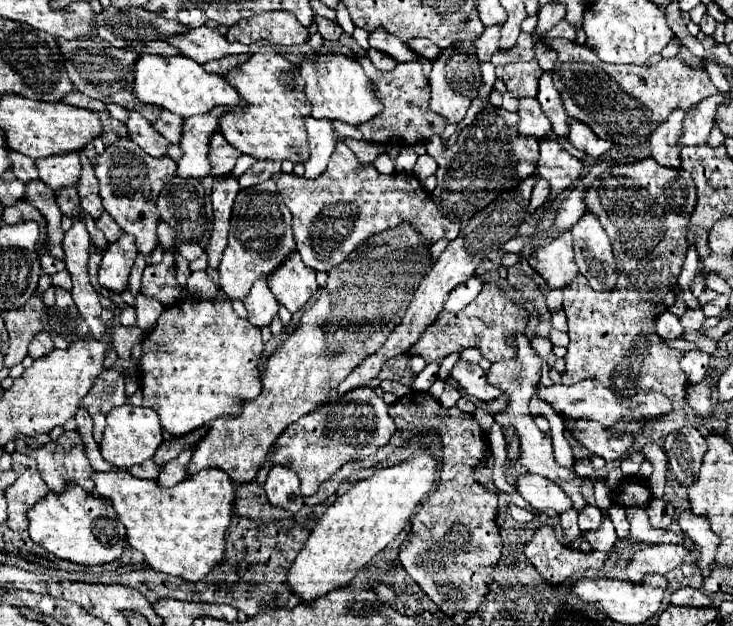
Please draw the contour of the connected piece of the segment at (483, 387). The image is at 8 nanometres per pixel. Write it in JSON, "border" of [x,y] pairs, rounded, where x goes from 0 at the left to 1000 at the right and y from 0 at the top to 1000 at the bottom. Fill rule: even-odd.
{"border":[[[625,577],[617,589],[617,605],[628,612],[628,618],[655,641],[674,641],[685,631],[679,618],[671,618],[663,605],[663,593],[655,583],[644,583],[636,577]]]}

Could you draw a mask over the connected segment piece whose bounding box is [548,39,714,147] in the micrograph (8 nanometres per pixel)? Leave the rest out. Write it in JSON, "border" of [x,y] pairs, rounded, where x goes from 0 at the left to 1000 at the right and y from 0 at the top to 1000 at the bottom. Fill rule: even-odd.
{"border":[[[756,62],[748,75],[761,85],[767,110],[756,110],[753,123],[775,184],[799,196],[819,222],[840,232],[870,235],[870,222],[884,222],[920,174],[941,177],[950,165],[974,152],[966,113],[960,107],[939,107],[928,91],[903,94],[889,107],[832,104],[819,97],[805,75],[775,62]]]}

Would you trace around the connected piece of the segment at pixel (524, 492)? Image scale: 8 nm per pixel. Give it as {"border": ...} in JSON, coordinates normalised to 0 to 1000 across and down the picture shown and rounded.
{"border":[[[718,756],[707,765],[707,788],[731,813],[737,816],[756,816],[769,819],[783,810],[780,797],[750,765],[739,759]]]}

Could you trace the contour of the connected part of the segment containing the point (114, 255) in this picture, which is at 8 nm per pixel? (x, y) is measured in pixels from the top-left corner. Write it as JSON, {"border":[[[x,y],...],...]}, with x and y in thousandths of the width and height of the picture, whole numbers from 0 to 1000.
{"border":[[[166,375],[161,388],[147,391],[147,398],[139,407],[136,423],[136,455],[142,462],[150,462],[150,468],[166,468],[175,458],[177,430],[183,423],[188,401],[183,391],[180,375]]]}

